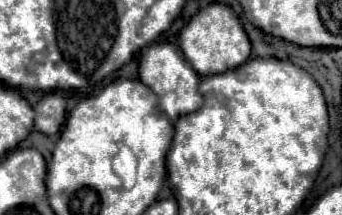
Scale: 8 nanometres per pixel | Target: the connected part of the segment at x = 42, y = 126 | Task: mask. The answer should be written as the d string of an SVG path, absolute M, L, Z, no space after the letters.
M57 93L45 95L35 107L35 129L45 135L55 135L65 121L65 99Z

